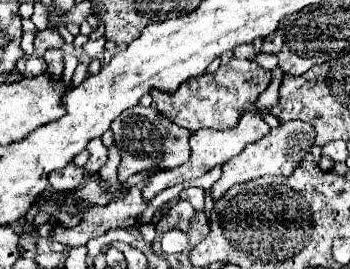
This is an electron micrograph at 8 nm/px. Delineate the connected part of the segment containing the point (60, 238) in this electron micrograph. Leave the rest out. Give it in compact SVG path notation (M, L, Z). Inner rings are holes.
M145 182L131 186L127 194L107 206L91 206L85 212L79 212L79 224L73 228L65 228L55 224L51 230L51 238L63 246L85 246L91 238L103 236L113 228L129 228L135 224L139 212L147 208L147 202L141 196L141 188Z

